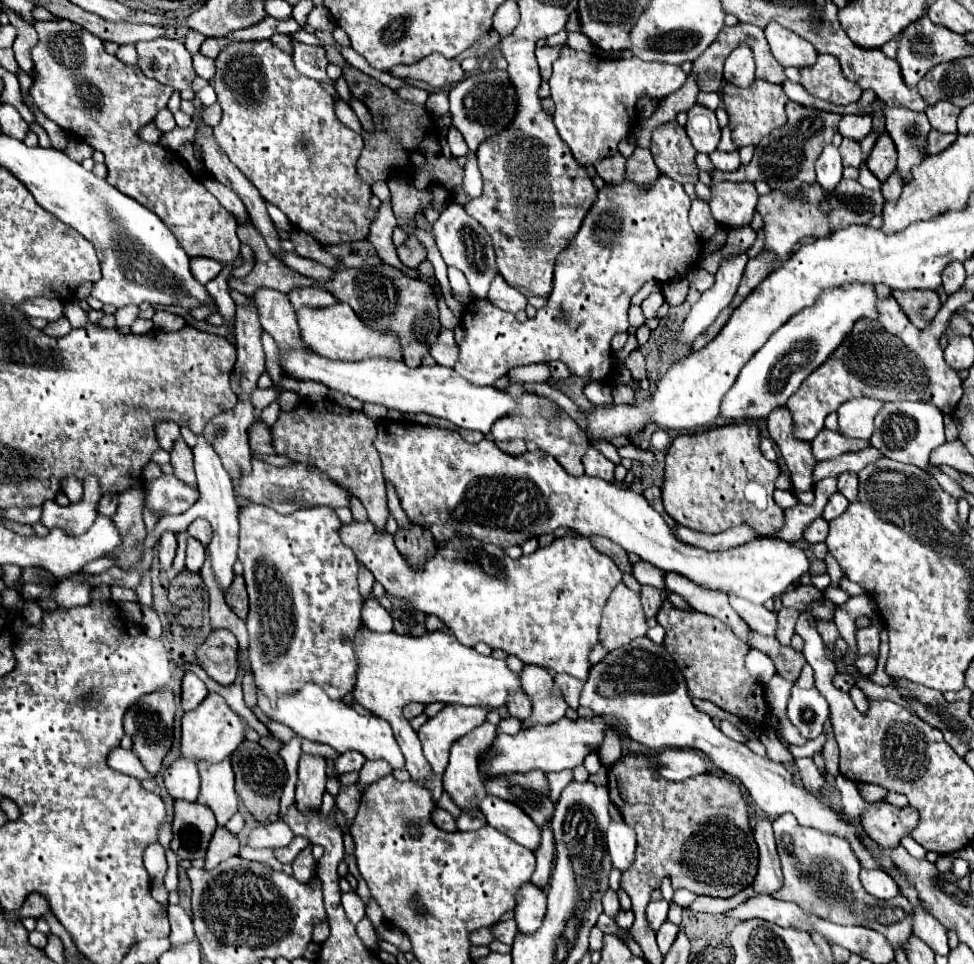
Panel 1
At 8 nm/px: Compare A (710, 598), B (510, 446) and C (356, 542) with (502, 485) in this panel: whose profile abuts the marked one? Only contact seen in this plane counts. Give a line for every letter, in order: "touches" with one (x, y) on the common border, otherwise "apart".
A: touches (696, 583)
B: touches (505, 451)
C: touches (475, 539)

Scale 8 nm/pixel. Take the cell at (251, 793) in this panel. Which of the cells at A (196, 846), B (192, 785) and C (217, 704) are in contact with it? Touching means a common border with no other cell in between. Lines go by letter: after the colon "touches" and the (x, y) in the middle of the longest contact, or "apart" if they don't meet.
A: apart
B: apart
C: touches (236, 749)

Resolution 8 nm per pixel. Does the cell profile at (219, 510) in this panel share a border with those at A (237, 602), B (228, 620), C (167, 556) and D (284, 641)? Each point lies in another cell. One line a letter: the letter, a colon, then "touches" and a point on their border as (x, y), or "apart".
A: touches (229, 584)
B: touches (213, 571)
C: touches (163, 533)
D: touches (238, 535)

